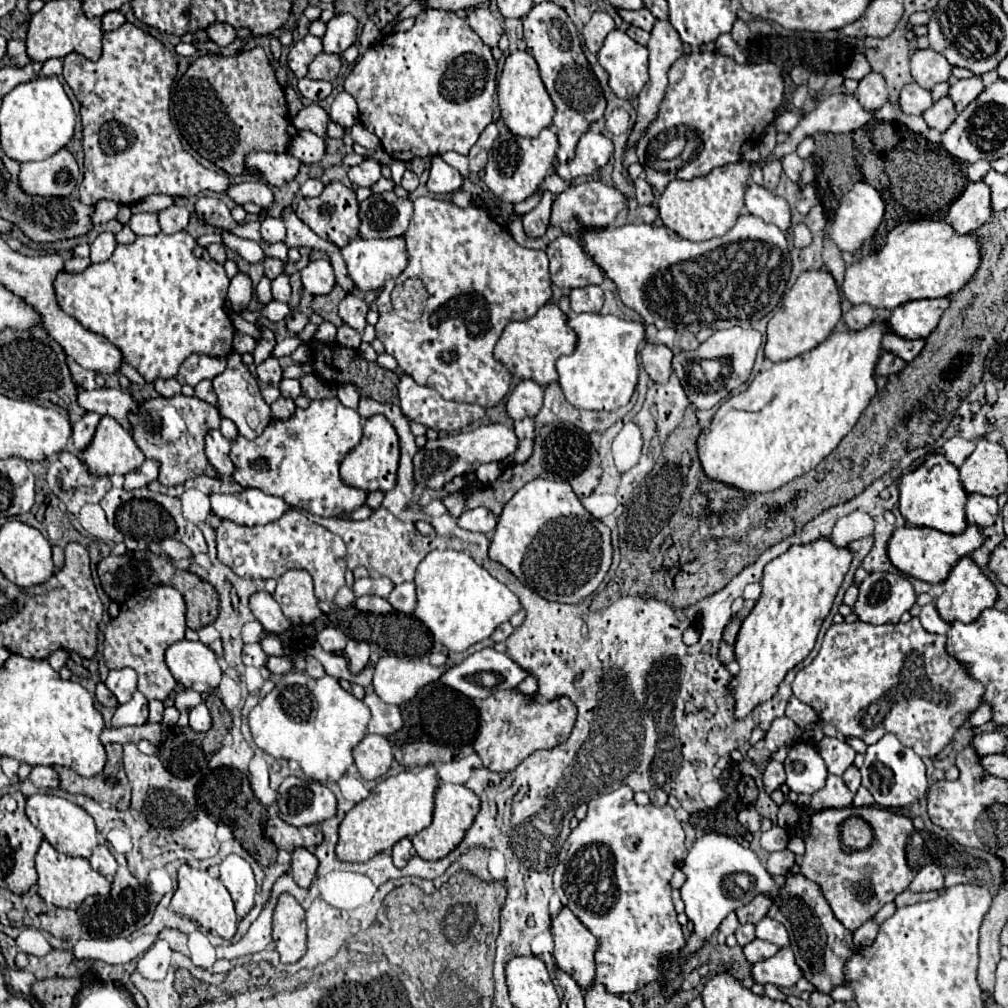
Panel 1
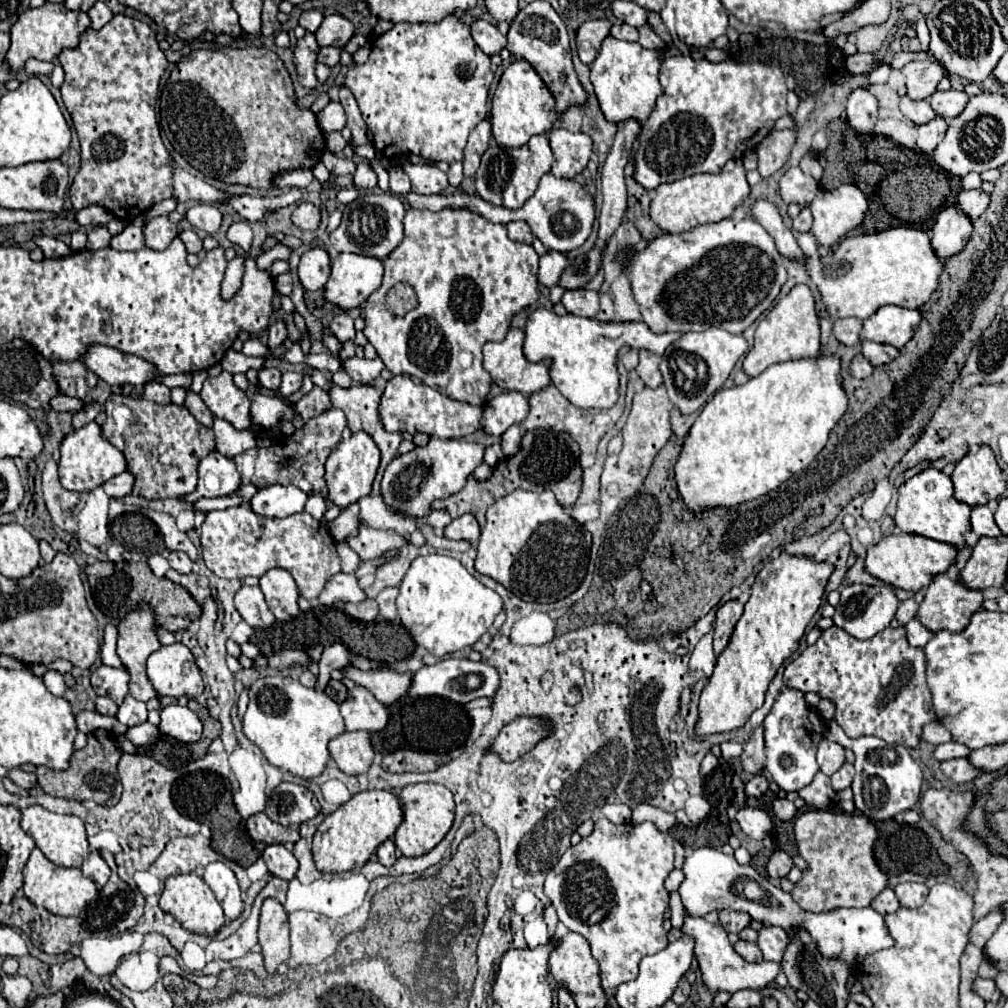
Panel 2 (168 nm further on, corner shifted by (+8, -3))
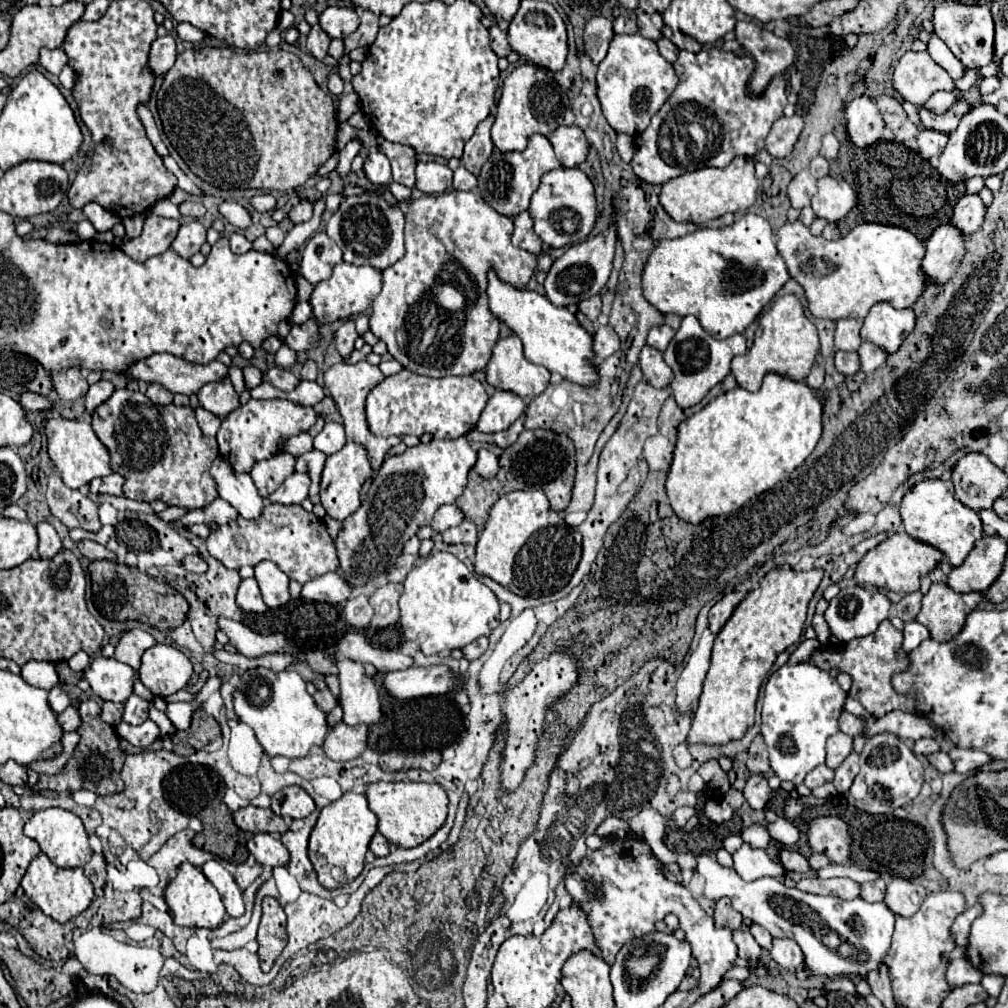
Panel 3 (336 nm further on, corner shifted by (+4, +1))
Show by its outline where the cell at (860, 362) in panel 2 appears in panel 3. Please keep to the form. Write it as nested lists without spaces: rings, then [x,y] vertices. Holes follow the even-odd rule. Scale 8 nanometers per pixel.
[[[837,351],[835,353],[835,367],[839,373],[845,373],[845,375],[855,375],[861,371],[861,361],[859,361],[859,355],[855,351],[847,353],[847,351]]]

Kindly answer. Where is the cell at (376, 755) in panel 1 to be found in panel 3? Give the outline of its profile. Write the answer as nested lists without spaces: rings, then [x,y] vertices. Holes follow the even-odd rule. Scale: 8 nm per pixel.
[[[337,723],[323,745],[327,757],[333,761],[353,761],[367,749],[367,725]]]

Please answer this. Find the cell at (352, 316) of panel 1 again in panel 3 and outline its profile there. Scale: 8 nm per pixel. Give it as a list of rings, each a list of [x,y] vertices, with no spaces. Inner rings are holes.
[[[345,319],[339,329],[335,331],[335,345],[337,345],[337,351],[347,357],[351,351],[353,351],[353,343],[355,339],[359,337],[359,333],[355,331],[355,321],[353,319]]]

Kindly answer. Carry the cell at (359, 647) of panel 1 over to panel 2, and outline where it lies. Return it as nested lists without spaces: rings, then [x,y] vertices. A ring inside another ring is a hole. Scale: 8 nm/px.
[[[335,643],[323,649],[321,653],[321,661],[319,661],[319,675],[317,675],[317,685],[323,691],[327,687],[327,683],[331,681],[329,673],[333,669],[342,669],[345,665],[352,664],[353,655],[343,645]]]

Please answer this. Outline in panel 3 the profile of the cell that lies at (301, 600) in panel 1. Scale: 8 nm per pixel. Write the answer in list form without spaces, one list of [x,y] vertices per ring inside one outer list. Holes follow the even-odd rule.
[[[261,561],[259,565],[255,565],[255,579],[259,583],[263,601],[271,609],[283,607],[291,601],[289,577],[273,561]]]

